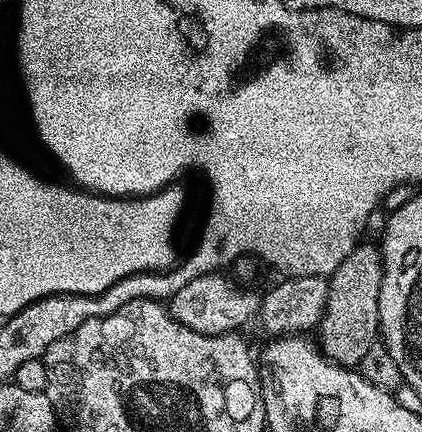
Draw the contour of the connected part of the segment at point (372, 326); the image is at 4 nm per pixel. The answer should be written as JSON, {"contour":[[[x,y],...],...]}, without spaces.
{"contour":[[[359,244],[356,249],[329,275],[326,311],[316,327],[316,345],[325,358],[337,366],[361,367],[368,348],[380,338],[378,309],[380,308],[380,284],[382,283],[382,252],[377,245]]]}

